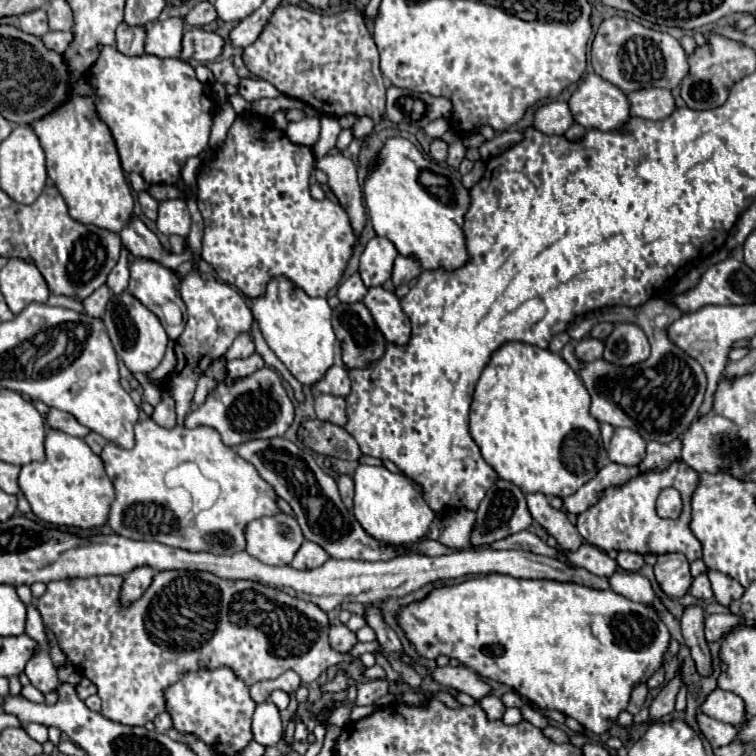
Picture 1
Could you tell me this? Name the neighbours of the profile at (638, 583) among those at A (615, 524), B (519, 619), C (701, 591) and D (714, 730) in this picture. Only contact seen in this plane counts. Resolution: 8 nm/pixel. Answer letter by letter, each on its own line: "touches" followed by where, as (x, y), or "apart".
A: apart
B: touches (628, 597)
C: apart
D: apart

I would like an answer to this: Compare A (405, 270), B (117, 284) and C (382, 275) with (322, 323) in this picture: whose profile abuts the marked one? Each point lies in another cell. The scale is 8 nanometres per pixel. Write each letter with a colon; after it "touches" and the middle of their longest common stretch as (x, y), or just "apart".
A: apart
B: apart
C: apart

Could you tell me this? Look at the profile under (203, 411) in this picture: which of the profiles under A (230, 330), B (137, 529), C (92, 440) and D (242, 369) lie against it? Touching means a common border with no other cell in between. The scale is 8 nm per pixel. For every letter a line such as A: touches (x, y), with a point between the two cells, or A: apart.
A: touches (211, 363)
B: touches (212, 428)
C: apart
D: touches (241, 376)

